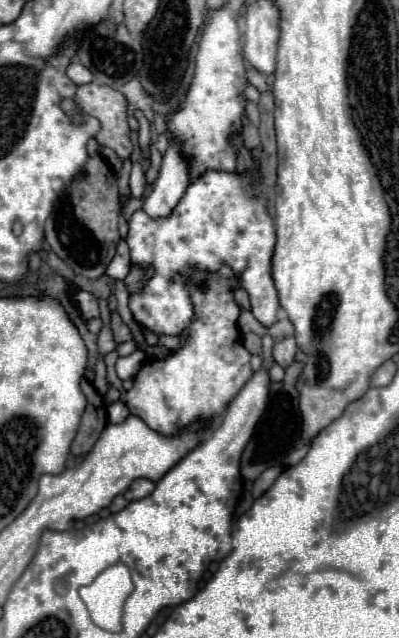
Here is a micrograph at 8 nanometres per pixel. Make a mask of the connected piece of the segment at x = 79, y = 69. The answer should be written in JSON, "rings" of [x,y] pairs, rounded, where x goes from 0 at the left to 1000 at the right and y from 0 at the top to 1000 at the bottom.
{"rings":[[[190,94],[170,103],[170,119],[175,119],[175,125],[180,125],[185,132],[195,132],[195,135],[221,132],[221,129],[236,125],[231,113],[226,113],[216,103],[206,103],[201,97],[190,97]]]}

